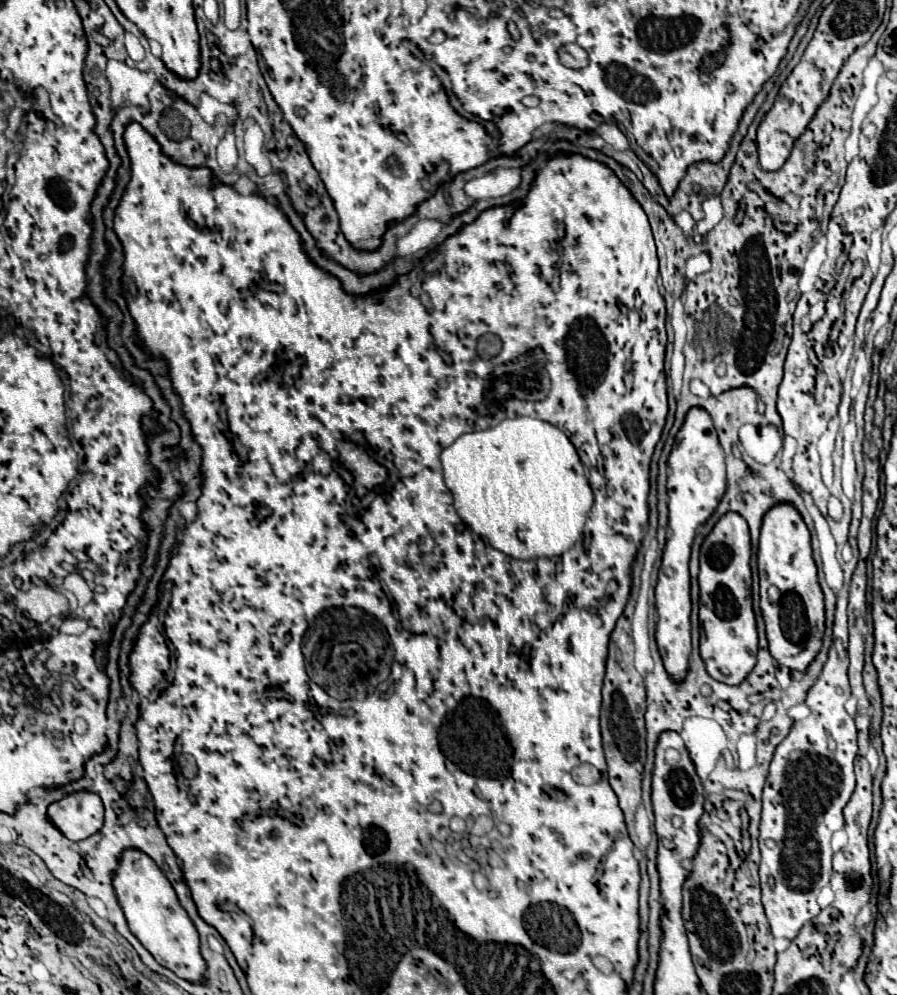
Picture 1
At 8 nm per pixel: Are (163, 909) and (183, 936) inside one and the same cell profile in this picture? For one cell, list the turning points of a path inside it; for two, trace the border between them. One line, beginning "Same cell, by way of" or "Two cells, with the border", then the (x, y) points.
Same cell, by way of (175, 922)

